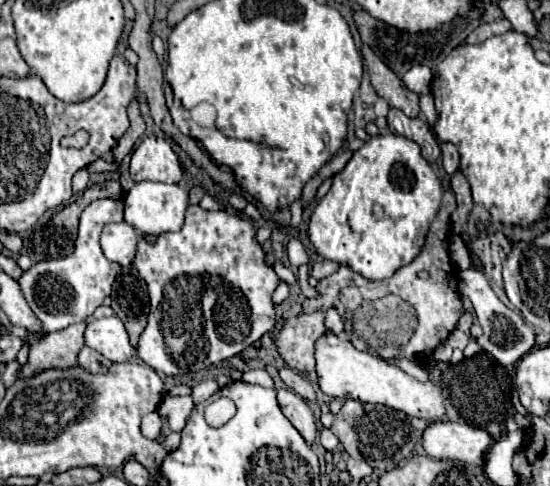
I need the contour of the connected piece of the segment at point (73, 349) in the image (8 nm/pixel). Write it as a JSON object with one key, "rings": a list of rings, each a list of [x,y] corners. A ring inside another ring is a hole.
{"rings":[[[86,321],[74,323],[68,329],[48,333],[30,345],[28,363],[20,367],[18,377],[34,377],[44,369],[70,369],[76,365],[76,357],[84,347]]]}

